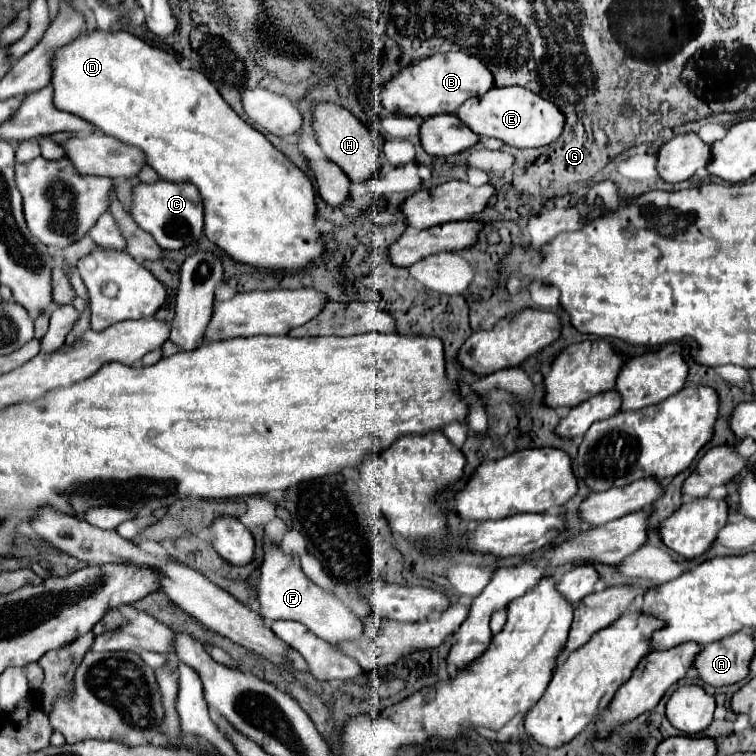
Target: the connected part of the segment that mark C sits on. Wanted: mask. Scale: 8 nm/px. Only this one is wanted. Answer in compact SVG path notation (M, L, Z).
M159 179L157 183L139 183L133 187L133 203L129 213L161 249L187 247L203 233L203 203L197 187L191 183L169 183L165 179Z

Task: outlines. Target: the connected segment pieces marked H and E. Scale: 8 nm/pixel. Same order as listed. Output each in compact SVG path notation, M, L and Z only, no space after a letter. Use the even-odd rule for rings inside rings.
M315 101L311 105L311 115L313 115L313 131L317 137L317 143L321 145L327 159L337 163L347 173L349 179L367 181L369 177L373 177L379 171L381 161L379 161L379 153L373 143L373 137L367 131L367 127L353 113L349 113L347 109L343 109L341 105L335 105L335 103Z
M493 87L485 95L465 101L455 113L477 135L499 139L511 147L549 145L561 135L565 123L563 113L551 101L525 87Z

